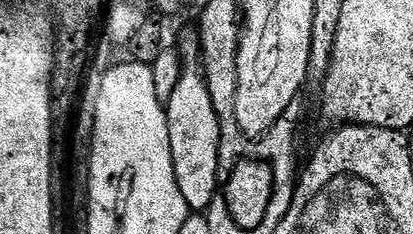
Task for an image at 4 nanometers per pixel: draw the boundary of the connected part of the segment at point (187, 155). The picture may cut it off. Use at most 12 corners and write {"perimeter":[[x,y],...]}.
{"perimeter":[[199,34],[180,35],[183,74],[165,105],[173,167],[188,210],[211,207],[219,120]]}

